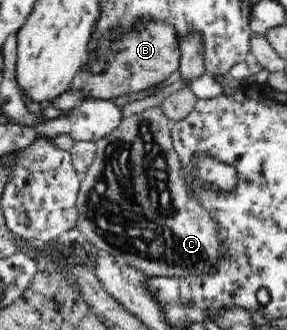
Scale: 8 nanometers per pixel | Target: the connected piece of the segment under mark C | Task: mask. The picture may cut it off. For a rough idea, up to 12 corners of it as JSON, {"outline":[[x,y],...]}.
{"outline":[[160,106],[96,141],[77,227],[147,277],[230,256]]}

